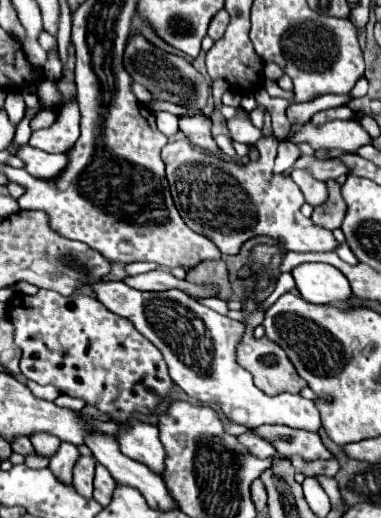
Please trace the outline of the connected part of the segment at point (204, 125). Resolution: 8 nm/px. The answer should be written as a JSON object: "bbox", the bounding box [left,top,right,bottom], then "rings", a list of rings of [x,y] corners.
{"bbox":[179,114,223,156],"rings":[[[181,114],[179,118],[179,130],[187,136],[187,140],[207,152],[213,152],[217,156],[223,156],[221,148],[215,144],[211,136],[211,118],[205,114]]]}

